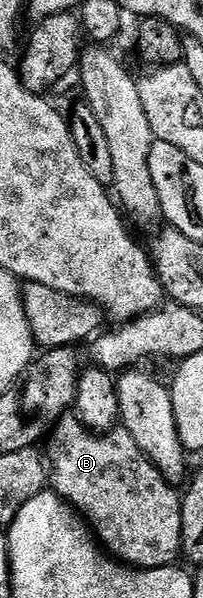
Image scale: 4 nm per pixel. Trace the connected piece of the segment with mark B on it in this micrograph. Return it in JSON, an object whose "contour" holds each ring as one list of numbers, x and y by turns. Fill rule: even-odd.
{"contour":[[67,414,54,425,49,433,50,452,48,451,48,484,49,487,61,496,75,512,81,514,87,525,92,529,95,537,104,545,105,551,111,557,117,558,121,563,136,568,169,568,179,563,182,554,182,497,179,489,162,477,160,470,150,461,144,454,144,450,140,450,140,446,136,446,136,438,132,438,132,434,128,434,128,430,121,426,115,426,109,432,99,433,91,432,78,419,77,415]]}

